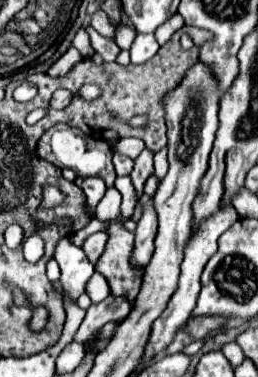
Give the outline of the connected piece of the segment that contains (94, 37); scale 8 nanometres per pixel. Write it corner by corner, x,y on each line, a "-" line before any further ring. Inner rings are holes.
85,26
85,32
87,32
89,38
91,38
91,46
97,50
97,54
103,56
103,60
113,62
113,60
117,58
117,54
121,52
121,48
115,44
115,40
109,40
109,38
99,36
91,26

